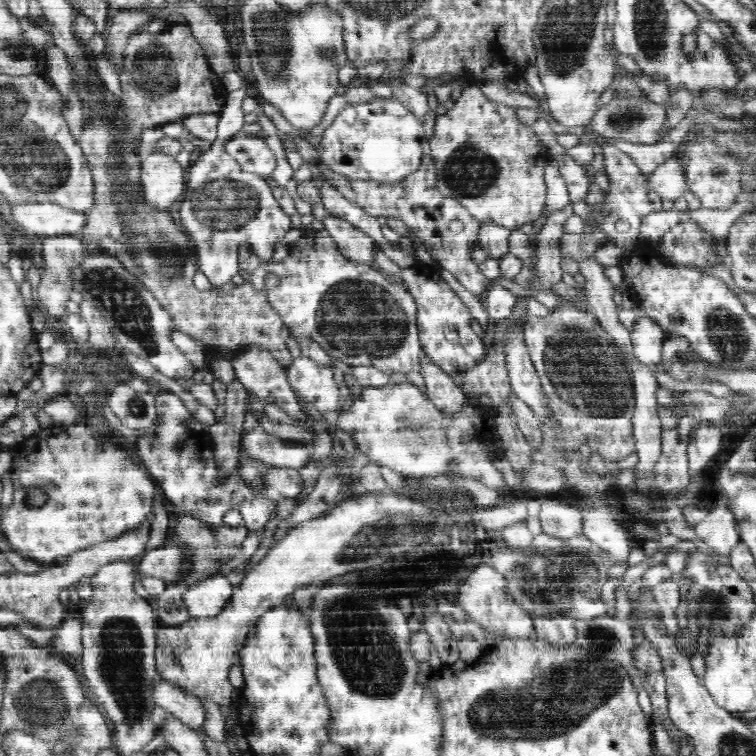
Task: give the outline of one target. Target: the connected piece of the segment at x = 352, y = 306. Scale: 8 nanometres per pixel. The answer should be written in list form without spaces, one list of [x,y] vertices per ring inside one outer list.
[[[325,228],[305,231],[302,237],[289,244],[289,253],[282,262],[261,263],[249,276],[249,280],[258,292],[262,292],[266,290],[264,282],[268,274],[274,274],[280,279],[277,287],[266,290],[267,300],[288,327],[291,338],[309,338],[317,342],[331,357],[350,367],[373,366],[388,377],[412,372],[414,364],[420,363],[423,354],[417,325],[417,304],[412,293],[377,268],[344,256]]]

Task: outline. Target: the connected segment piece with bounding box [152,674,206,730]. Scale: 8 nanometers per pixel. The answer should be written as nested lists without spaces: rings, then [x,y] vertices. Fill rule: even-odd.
[[[158,674],[155,679],[154,694],[152,695],[154,695],[154,702],[158,707],[161,706],[162,708],[165,708],[167,712],[171,713],[184,724],[190,726],[190,728],[193,728],[194,730],[203,728],[206,713],[204,713],[204,705],[202,705],[199,698],[192,696],[192,694],[180,687],[176,687],[176,685],[172,685],[172,683],[168,683],[168,681],[164,679],[160,679]]]

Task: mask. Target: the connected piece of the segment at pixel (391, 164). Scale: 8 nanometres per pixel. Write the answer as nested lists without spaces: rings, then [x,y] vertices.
[[[375,97],[369,102],[348,104],[323,133],[318,164],[352,183],[398,184],[418,170],[423,158],[429,155],[430,144],[422,121],[395,97]]]

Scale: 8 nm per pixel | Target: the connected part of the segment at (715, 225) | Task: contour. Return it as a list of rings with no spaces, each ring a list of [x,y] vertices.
[[[745,195],[734,207],[726,211],[712,211],[701,207],[698,210],[690,211],[688,214],[690,214],[690,220],[705,228],[705,231],[713,236],[713,240],[717,240],[717,244],[721,248],[727,248],[727,234],[734,226],[734,222],[744,213],[749,212],[751,209],[750,200],[750,195]]]

